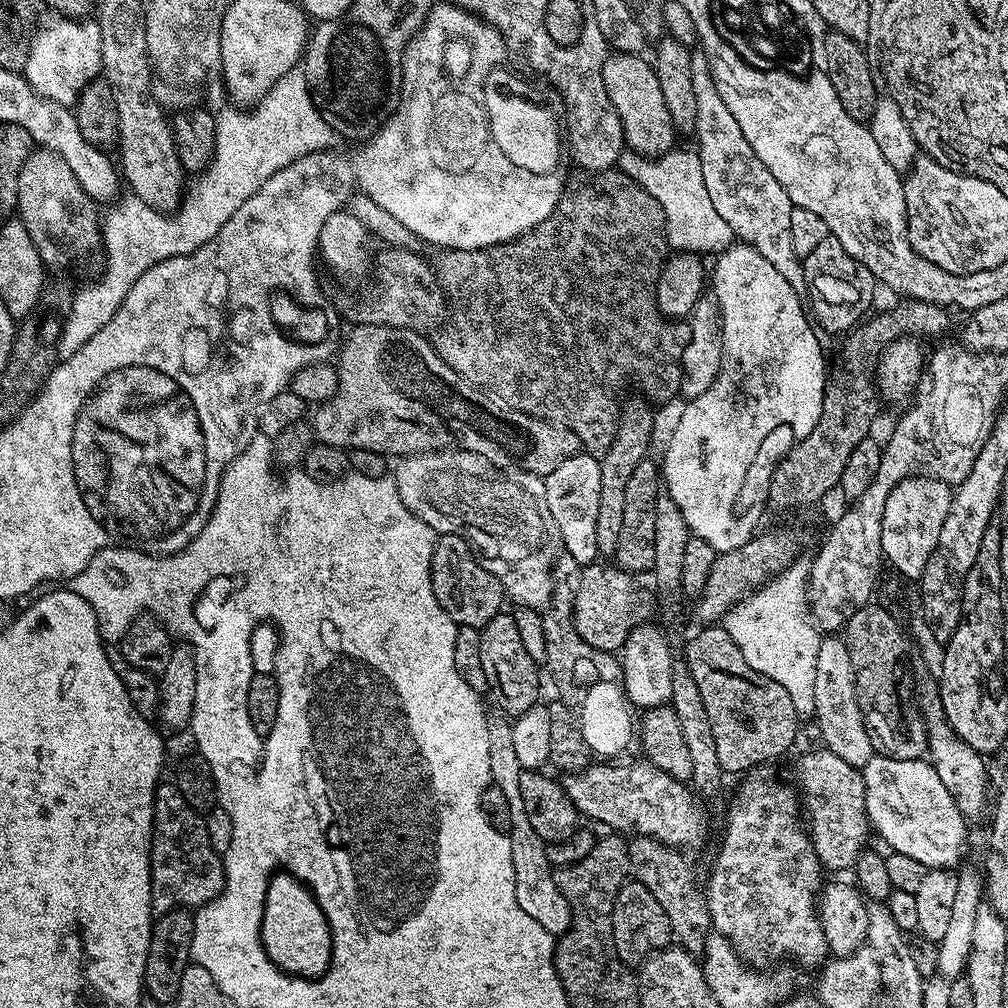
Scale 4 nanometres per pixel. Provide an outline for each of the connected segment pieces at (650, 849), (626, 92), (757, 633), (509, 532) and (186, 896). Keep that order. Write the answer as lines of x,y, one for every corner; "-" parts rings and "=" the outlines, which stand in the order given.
633,835
628,840
628,866
631,875
642,886
646,886
646,890
654,894
654,902
659,902
662,910
666,910
675,943
687,952
700,954
706,946
706,938
714,929
705,889
701,881
700,884
696,881
691,866
684,861
684,856
683,851
649,836
=
613,51
604,59
602,82
610,102
614,102
614,110
618,110
625,145
639,156
655,158
673,150
678,133
672,125
670,110
666,110
666,98
662,98
662,86
658,86
653,65
644,58
635,52
=
796,561
786,570
731,608
724,616
722,627
734,639
743,658
754,670
778,682
794,703
801,718
815,715
814,681
817,673
818,646
823,640
811,612
808,596
809,565
=
431,450
405,456
396,468
394,490
400,496
400,503
413,512
426,526
438,534
461,536
472,547
480,565
504,587
504,595
513,605
522,608
543,610
552,597
552,567
562,555
558,526
550,514
546,502
546,486
541,477
497,468
488,457
479,452
463,450
=
176,782
156,785
150,862
153,913
163,914
171,912
173,908
198,910
219,896
224,888
224,861
221,853
210,846
210,834
206,834
204,816
186,802

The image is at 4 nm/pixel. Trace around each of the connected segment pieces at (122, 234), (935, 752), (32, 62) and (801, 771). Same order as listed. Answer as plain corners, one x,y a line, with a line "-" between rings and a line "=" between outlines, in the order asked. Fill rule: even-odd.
300,66
290,69
285,76
278,78
278,82
274,82
272,89
257,104
249,108
227,107
215,113
214,158
208,163
207,169
193,179
196,181
193,184
191,181
187,185
186,195
175,212
171,214
159,212
157,208
151,208
149,204
131,194
125,195
119,203
107,209
108,216
106,212
102,220
102,256
105,256
108,261
104,264
104,273
101,274
100,280
93,279
88,284
92,292
100,292
100,308
112,308
112,313
118,314
116,304
122,306
120,296
126,298
124,288
129,288
128,284
134,286
134,282
138,282
138,278
142,278
142,274
146,274
146,270
150,270
155,264
168,258
190,254
198,250
198,246
210,242
210,238
218,235
222,226
226,226
226,222
230,222
230,218
234,218
234,214
242,210
242,202
248,201
253,194
258,194
258,190
262,190
266,178
278,174
278,170
290,166
306,154
331,149
335,145
332,143
337,143
338,140
336,131
324,121
312,101
312,96
308,93
308,79
304,76
303,67
-
124,264
128,264
132,272
120,272
=
920,680
918,684
918,703
920,713
924,716
924,722
928,725
928,751
927,759
932,765
932,769
942,778
942,783
946,785
946,790
954,798
954,806
969,821
976,820
989,807
988,796
988,772
984,769
985,757
981,753
975,752
948,724
948,719
944,713
942,702
940,701
940,689
937,681
-
988,796
988,800
987,800
-
988,804
988,805
987,805
=
59,14
46,16
35,25
36,33
31,33
28,41
28,57
22,75
42,98
72,106
80,99
86,85
101,75
100,25
92,18
73,18
=
817,746
797,762
796,780
800,783
802,808
806,813
806,831
821,865
825,869
851,869
860,853
865,851
867,844
864,843
870,837
868,816
864,812
864,778
861,771
850,766
850,762
842,762
842,758
829,748

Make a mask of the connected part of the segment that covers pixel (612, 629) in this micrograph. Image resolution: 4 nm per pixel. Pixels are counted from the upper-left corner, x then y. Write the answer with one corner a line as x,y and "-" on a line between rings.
603,562
585,564
578,578
578,594
574,600
574,626
582,634
582,642
590,642
594,650
619,653
626,638
638,623
640,592
636,589
633,573
619,566
607,568

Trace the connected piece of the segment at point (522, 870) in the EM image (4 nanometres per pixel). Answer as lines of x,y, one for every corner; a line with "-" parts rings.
489,723
490,734
490,774
492,783
506,794
506,802
510,805
510,858
514,862
514,898
518,898
518,906
534,918
534,922
542,925
554,938
559,938
568,931
572,924
572,911
556,885
556,874
552,863
546,858
546,841
530,826
530,818
526,818
526,806
522,803
520,789
520,773
522,771
518,758
514,755
514,734
511,723

